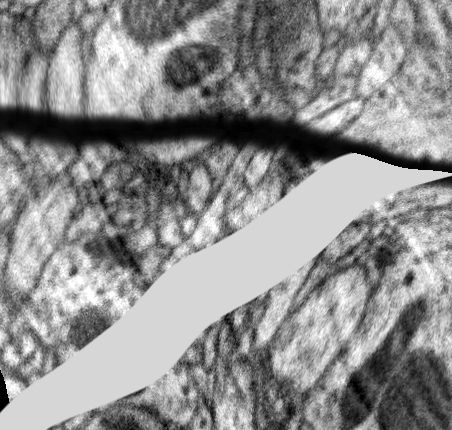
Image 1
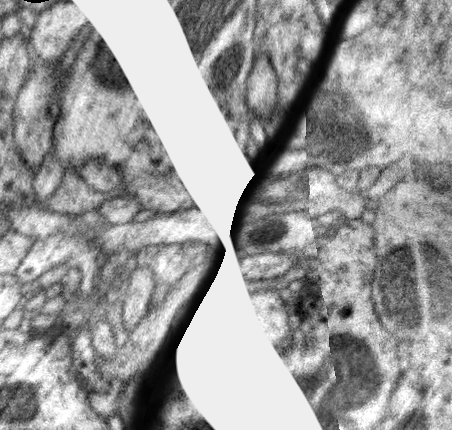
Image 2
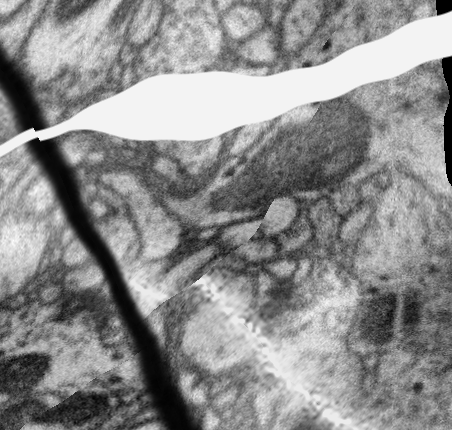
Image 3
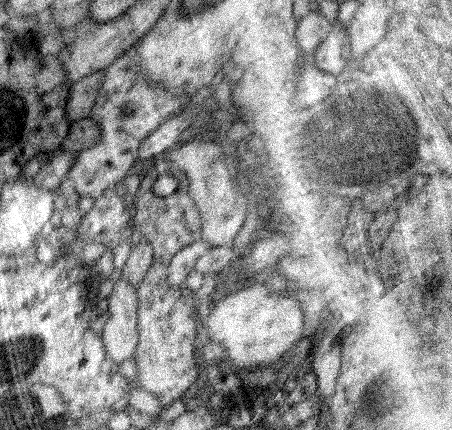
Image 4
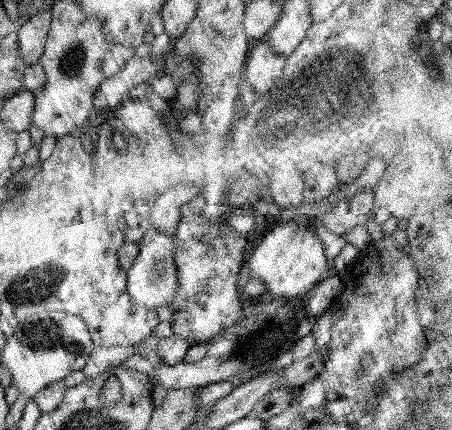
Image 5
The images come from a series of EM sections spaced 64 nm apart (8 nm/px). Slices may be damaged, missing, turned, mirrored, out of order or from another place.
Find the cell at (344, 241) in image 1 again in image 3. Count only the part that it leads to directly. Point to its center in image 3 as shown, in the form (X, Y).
(255, 251)

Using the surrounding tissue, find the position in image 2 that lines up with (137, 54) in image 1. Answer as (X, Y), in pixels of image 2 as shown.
(111, 106)

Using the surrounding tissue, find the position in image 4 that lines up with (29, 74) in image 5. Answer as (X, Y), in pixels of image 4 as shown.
(77, 126)

